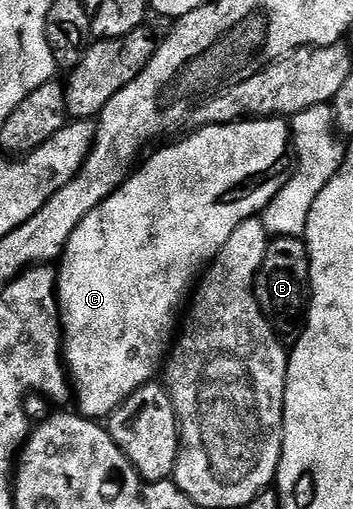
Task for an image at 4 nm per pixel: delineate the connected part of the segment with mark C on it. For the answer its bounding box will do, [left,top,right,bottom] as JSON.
[58,117,292,418]

